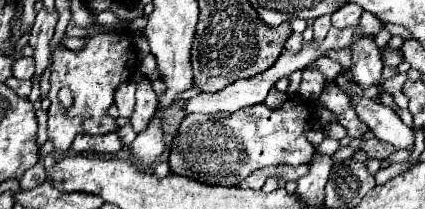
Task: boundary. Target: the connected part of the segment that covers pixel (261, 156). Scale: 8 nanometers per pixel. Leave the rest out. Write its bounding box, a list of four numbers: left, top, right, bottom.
[170,97,314,187]

